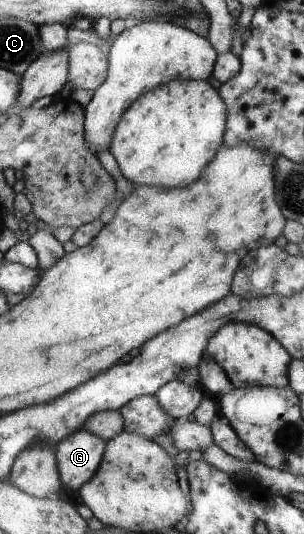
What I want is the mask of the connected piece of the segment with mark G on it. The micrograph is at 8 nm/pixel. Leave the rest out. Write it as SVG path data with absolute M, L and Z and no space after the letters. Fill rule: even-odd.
M84 428L77 430L70 437L66 437L62 442L59 442L57 445L57 459L63 485L70 490L79 491L82 485L86 485L91 478L95 477L106 451L107 440Z

